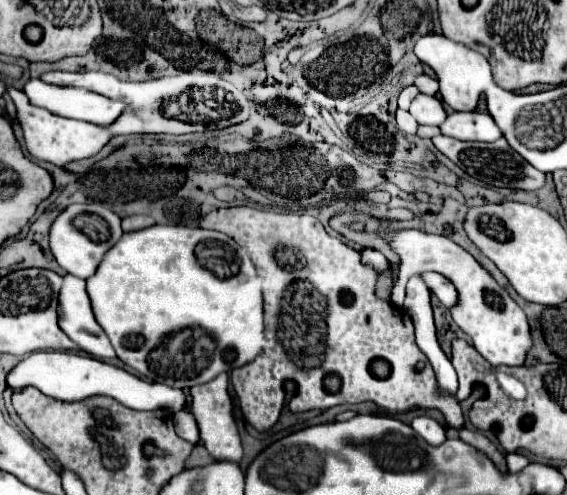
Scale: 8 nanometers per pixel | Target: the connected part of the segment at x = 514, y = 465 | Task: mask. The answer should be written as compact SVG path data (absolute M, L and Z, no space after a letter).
M507 453L507 469L511 473L518 473L527 467L531 461L525 457L525 455L519 455L519 453Z

